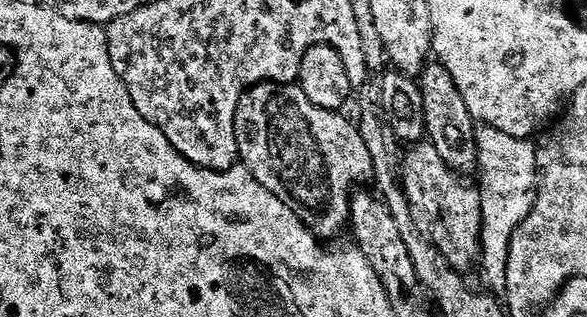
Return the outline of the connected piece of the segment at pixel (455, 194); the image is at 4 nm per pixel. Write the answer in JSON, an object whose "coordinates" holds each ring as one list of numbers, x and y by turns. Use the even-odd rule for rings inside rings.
{"coordinates":[[420,141,404,152,400,166,401,186,409,202,411,217,417,230,436,250,441,251,445,260,458,269,469,267,483,255,481,226,483,209,481,192,468,183,464,174,447,165,439,153,436,142]]}

